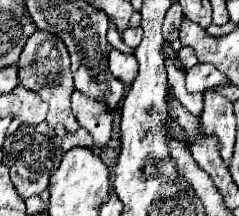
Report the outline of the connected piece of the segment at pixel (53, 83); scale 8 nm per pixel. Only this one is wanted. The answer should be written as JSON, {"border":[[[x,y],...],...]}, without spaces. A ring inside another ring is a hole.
{"border":[[[45,31],[33,33],[33,37],[29,37],[29,41],[25,45],[25,59],[19,59],[17,69],[19,69],[19,83],[23,87],[35,91],[49,105],[47,125],[55,127],[61,123],[67,133],[75,133],[79,129],[79,125],[69,107],[75,87],[73,87],[73,75],[69,69],[69,53],[67,53],[63,41],[57,39],[53,33],[45,33]]]}

